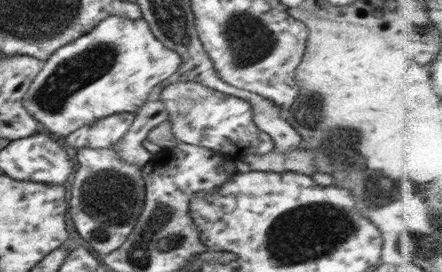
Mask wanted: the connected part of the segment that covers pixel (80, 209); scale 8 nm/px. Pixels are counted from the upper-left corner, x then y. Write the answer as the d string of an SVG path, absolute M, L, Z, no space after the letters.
M82 147L73 155L79 165L73 175L68 213L77 233L91 249L97 249L97 253L111 253L123 245L143 211L143 165L129 165L112 147Z

